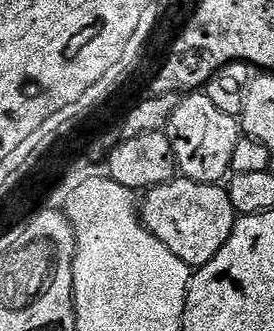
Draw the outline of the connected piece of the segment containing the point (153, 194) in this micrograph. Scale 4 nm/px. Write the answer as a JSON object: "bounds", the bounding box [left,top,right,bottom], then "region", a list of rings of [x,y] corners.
{"bounds":[141,178,237,270],"region":[[[176,178],[167,184],[146,189],[144,196],[147,197],[141,200],[143,224],[192,270],[213,262],[213,258],[217,258],[217,250],[221,250],[221,246],[229,242],[229,234],[233,234],[237,213],[226,187],[219,184]]]}

